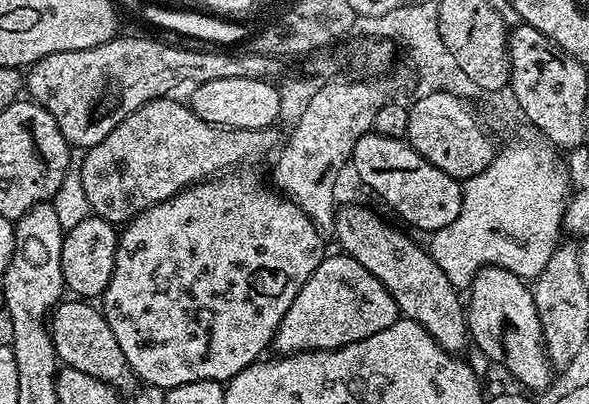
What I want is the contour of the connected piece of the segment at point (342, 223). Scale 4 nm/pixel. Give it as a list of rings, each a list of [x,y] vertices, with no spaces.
[[[350,204],[337,209],[334,236],[342,243],[341,251],[350,256],[368,274],[380,278],[392,294],[399,313],[407,320],[415,320],[432,338],[437,340],[447,352],[462,354],[468,348],[466,331],[466,309],[459,289],[448,282],[448,274],[440,270],[429,251],[422,248],[409,236],[409,231],[401,227],[393,228],[382,216],[377,216],[362,204]]]

